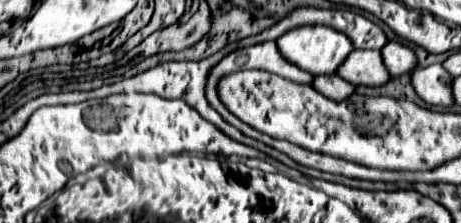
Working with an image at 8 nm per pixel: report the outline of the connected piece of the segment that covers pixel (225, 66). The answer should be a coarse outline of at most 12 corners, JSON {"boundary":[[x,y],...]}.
{"boundary":[[234,54],[226,56],[210,70],[206,82],[208,104],[220,102],[216,84],[224,74],[242,70]]}

